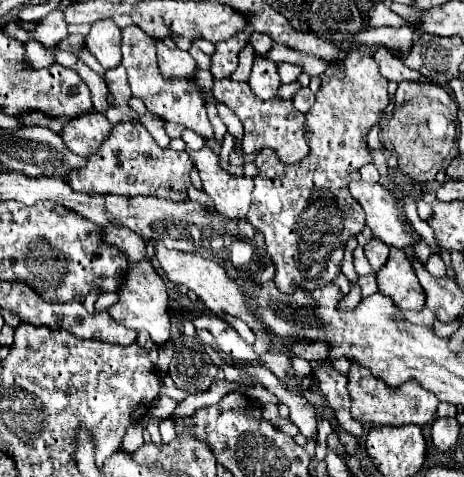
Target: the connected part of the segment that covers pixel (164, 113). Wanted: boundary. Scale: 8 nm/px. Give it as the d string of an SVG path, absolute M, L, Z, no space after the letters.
M130 25L122 31L122 65L128 73L128 83L132 89L132 95L142 99L144 105L152 115L158 115L164 121L178 123L182 127L192 129L200 137L212 137L212 125L206 117L206 107L202 101L202 95L192 79L186 79L186 83L180 83L180 79L162 81L162 75L158 71L156 63L156 41L148 37L142 29L136 29L136 25Z

